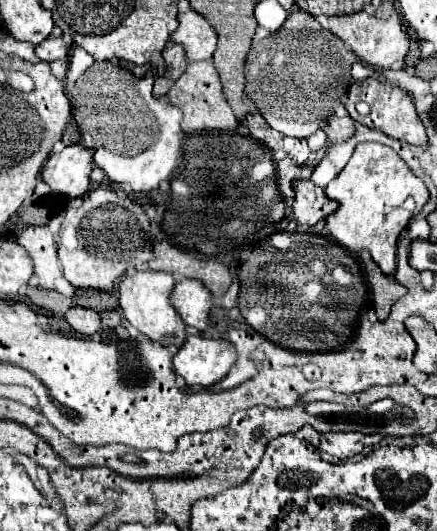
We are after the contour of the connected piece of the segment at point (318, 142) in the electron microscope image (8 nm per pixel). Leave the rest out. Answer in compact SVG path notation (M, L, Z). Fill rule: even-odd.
M322 122L321 127L317 130L317 132L307 139L308 146L313 152L327 146L327 136L324 131L326 125L327 122Z

